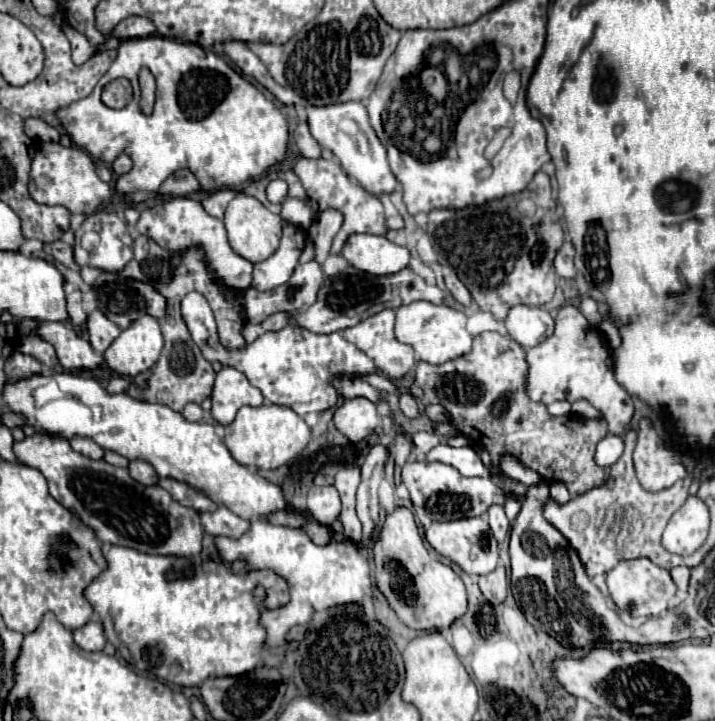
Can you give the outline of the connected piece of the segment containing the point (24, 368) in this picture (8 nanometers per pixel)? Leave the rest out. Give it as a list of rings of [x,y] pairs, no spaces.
[[[16,351],[16,353],[6,361],[4,371],[6,371],[8,383],[16,383],[16,381],[28,379],[28,377],[40,375],[40,373],[42,373],[42,365],[40,365],[40,361],[32,359],[30,355],[24,355],[24,353]]]

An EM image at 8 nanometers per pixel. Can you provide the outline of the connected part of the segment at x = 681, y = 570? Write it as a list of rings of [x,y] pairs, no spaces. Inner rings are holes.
[[[674,567],[670,571],[670,575],[672,575],[672,579],[674,579],[674,583],[678,585],[680,591],[688,589],[688,583],[690,583],[690,569],[688,567]]]

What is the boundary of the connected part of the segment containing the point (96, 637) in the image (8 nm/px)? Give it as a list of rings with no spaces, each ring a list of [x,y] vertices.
[[[90,621],[82,629],[76,629],[74,631],[74,641],[84,651],[102,651],[104,645],[106,645],[106,635],[104,635],[102,623],[100,621]]]

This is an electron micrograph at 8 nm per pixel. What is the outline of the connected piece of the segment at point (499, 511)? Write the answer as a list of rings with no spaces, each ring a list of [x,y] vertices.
[[[492,505],[492,507],[488,509],[488,523],[490,523],[490,529],[492,529],[496,541],[502,541],[502,539],[508,535],[510,521],[508,521],[502,505]]]

